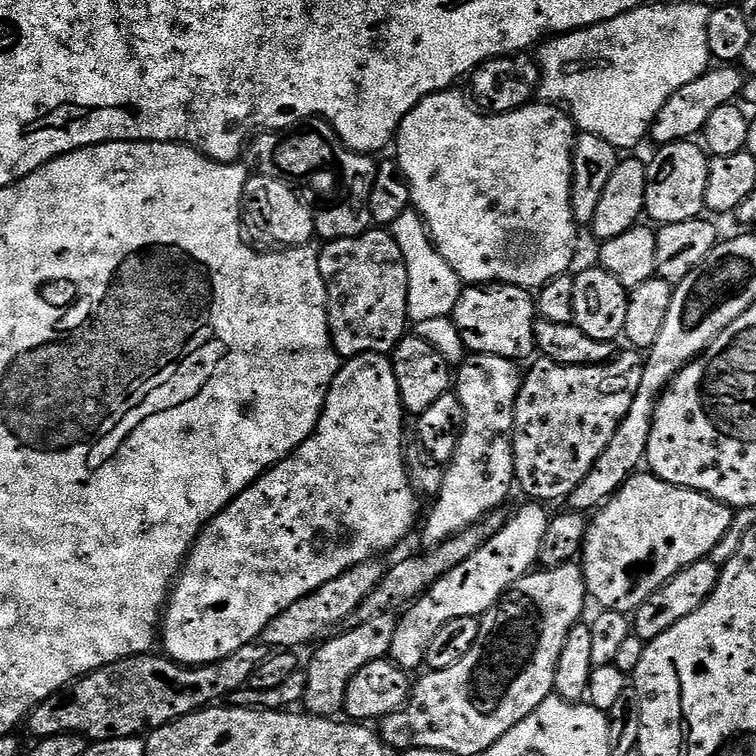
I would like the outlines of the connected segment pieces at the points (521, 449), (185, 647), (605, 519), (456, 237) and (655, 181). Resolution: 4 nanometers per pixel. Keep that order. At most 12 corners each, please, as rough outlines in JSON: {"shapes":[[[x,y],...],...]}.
{"shapes":[[[543,358],[514,412],[516,484],[564,502],[634,403],[644,360]],[[383,352],[197,536],[162,617],[189,666],[416,524]],[[651,474],[591,517],[591,599],[635,613],[711,557],[733,509]],[[436,92],[395,163],[465,285],[576,256],[576,121]],[[680,140],[659,149],[644,203],[657,225],[705,211],[710,156]]]}

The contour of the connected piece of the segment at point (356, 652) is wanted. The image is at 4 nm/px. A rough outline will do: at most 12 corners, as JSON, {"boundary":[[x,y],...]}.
{"boundary":[[376,622],[325,639],[306,664],[303,707],[339,717],[348,683],[385,659]]}

